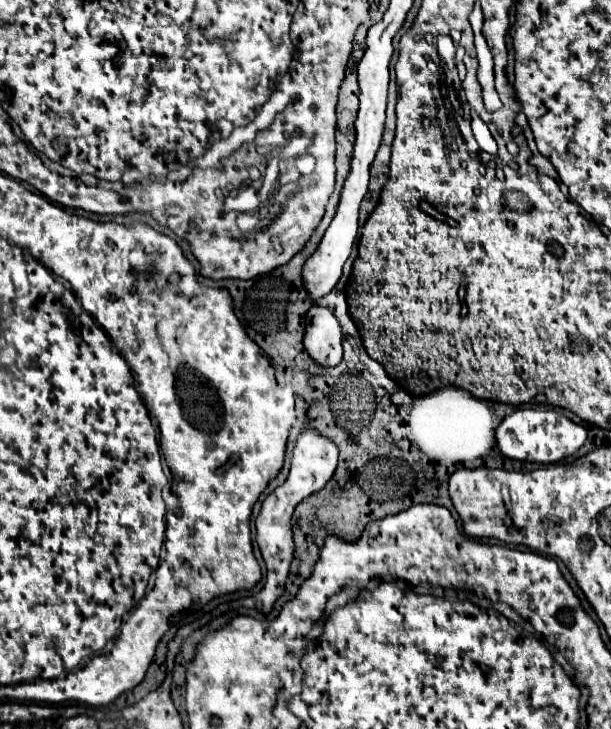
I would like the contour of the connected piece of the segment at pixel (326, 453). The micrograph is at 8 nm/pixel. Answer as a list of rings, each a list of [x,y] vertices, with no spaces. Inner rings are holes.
[[[312,428],[302,430],[302,434],[296,440],[296,448],[292,452],[292,462],[290,462],[290,472],[288,478],[282,486],[278,486],[264,502],[260,516],[256,518],[256,542],[260,546],[262,558],[266,562],[266,584],[258,594],[264,594],[264,614],[268,614],[276,602],[276,598],[284,592],[284,582],[290,570],[292,554],[294,554],[294,542],[292,542],[292,532],[290,532],[290,518],[296,508],[306,496],[322,490],[326,482],[332,478],[338,466],[338,446],[322,436],[320,432],[314,432]]]

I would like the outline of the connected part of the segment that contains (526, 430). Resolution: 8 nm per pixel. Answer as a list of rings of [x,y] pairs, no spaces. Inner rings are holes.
[[[530,408],[514,410],[496,428],[498,448],[504,456],[538,464],[554,464],[566,456],[572,456],[586,442],[586,438],[588,438],[586,428],[574,424],[570,418],[566,418],[556,410],[530,410]]]

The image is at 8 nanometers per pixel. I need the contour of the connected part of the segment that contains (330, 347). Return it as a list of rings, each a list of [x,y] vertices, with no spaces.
[[[316,304],[308,310],[304,348],[322,366],[336,366],[342,360],[342,328],[330,308]]]

